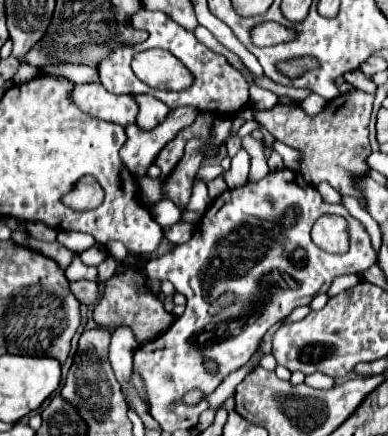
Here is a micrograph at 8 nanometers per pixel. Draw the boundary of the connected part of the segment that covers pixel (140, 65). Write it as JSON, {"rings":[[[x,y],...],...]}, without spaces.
{"rings":[[[162,49],[136,53],[132,59],[132,69],[146,85],[156,89],[180,91],[190,85],[190,71],[186,71],[176,57]]]}

